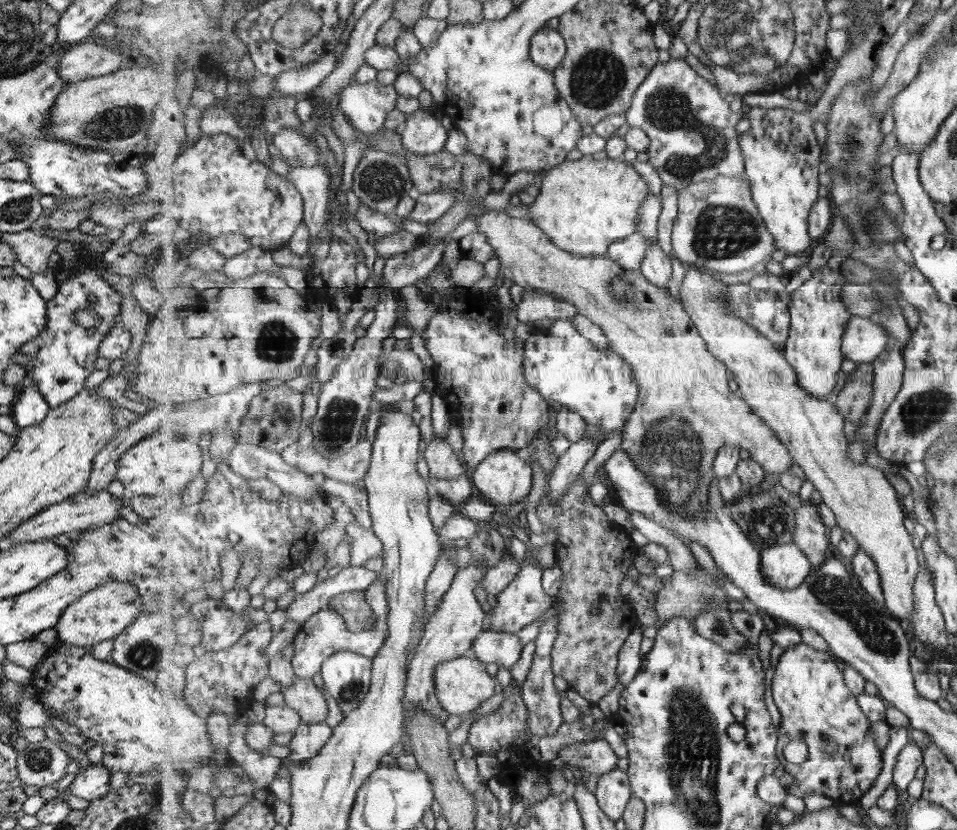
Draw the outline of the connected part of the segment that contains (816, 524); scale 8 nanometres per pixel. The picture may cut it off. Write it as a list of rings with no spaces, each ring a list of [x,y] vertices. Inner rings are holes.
[[[802,503],[795,509],[794,542],[804,550],[817,570],[825,564],[831,555],[829,549],[828,527],[821,522],[817,506]]]

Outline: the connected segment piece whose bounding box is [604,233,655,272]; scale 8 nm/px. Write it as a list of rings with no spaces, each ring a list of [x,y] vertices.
[[[635,233],[615,242],[604,257],[618,262],[629,272],[638,272],[641,271],[642,260],[647,256],[647,250],[653,244],[653,240]]]

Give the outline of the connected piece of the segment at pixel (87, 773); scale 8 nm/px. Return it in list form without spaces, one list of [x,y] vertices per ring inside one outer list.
[[[93,764],[85,770],[81,770],[79,774],[71,780],[68,790],[77,798],[83,800],[94,801],[105,796],[109,789],[108,780],[111,771],[103,767],[103,764]]]

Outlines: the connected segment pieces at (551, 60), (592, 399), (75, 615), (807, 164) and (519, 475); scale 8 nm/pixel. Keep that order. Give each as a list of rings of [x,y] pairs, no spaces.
[[[543,28],[532,38],[530,53],[535,64],[554,71],[566,57],[566,39],[558,29]]]
[[[569,318],[559,319],[546,329],[536,329],[527,342],[537,348],[537,352],[525,352],[523,370],[527,384],[536,388],[547,400],[557,401],[567,410],[580,414],[589,425],[602,426],[607,434],[626,425],[636,407],[639,386],[634,368],[623,355],[616,354],[611,345],[607,352],[595,348],[589,338],[579,334],[579,330]]]
[[[108,580],[93,590],[75,599],[59,615],[59,620],[52,628],[56,632],[56,640],[68,646],[93,647],[101,640],[115,638],[142,610],[142,601],[138,591],[128,582]]]
[[[750,108],[745,114],[750,121],[750,129],[740,136],[740,145],[745,161],[745,172],[751,181],[752,191],[754,192],[754,200],[759,212],[767,224],[767,230],[773,234],[775,238],[775,246],[777,250],[785,252],[786,256],[803,254],[807,250],[813,249],[818,243],[811,237],[809,231],[809,222],[811,216],[811,206],[818,202],[819,198],[819,174],[817,173],[820,162],[820,154],[822,148],[819,147],[819,140],[813,133],[813,123],[811,120],[811,132],[807,132],[803,136],[803,140],[799,140],[795,136],[797,132],[797,122],[793,119],[795,112],[785,108]]]
[[[503,448],[490,454],[477,465],[472,474],[472,482],[479,493],[495,507],[507,507],[524,502],[531,492],[533,468],[523,452],[517,449]]]

